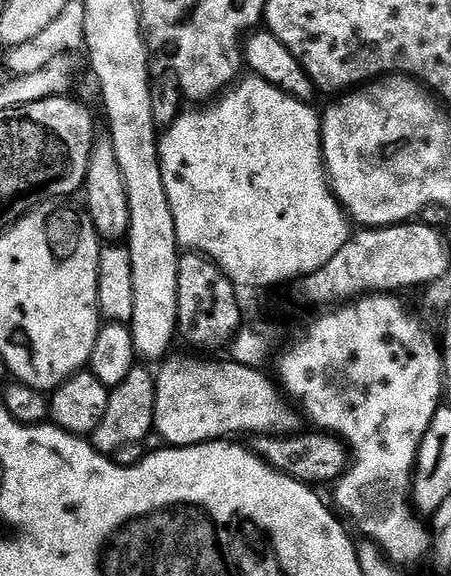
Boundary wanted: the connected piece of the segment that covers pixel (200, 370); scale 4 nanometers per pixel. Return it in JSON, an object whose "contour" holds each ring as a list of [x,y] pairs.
{"contour":[[[171,358],[163,363],[160,374],[158,370],[155,375],[154,430],[168,441],[165,443],[169,447],[200,446],[204,442],[236,436],[232,434],[291,436],[301,429],[301,411],[289,401],[285,391],[259,369],[233,360],[195,362],[192,358]]]}

